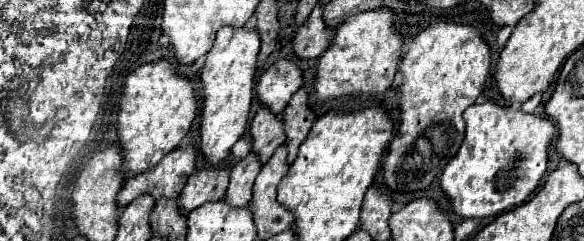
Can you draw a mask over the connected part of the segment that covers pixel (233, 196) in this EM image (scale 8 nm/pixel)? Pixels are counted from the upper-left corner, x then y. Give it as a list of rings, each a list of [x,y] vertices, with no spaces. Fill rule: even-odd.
[[[250,151],[248,157],[234,163],[234,169],[230,175],[230,187],[226,191],[226,201],[232,207],[244,207],[250,203],[254,179],[256,179],[260,167],[262,167],[262,163],[260,163],[258,155],[254,155],[254,151]]]

